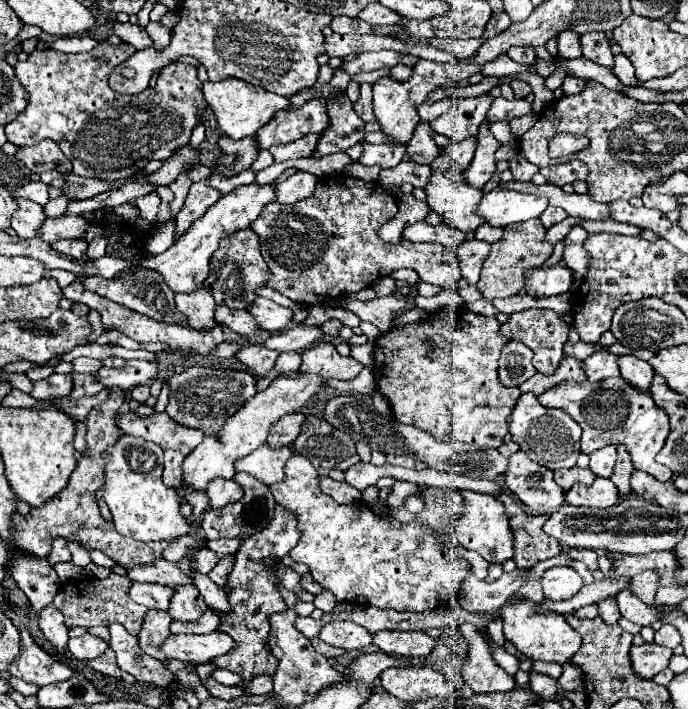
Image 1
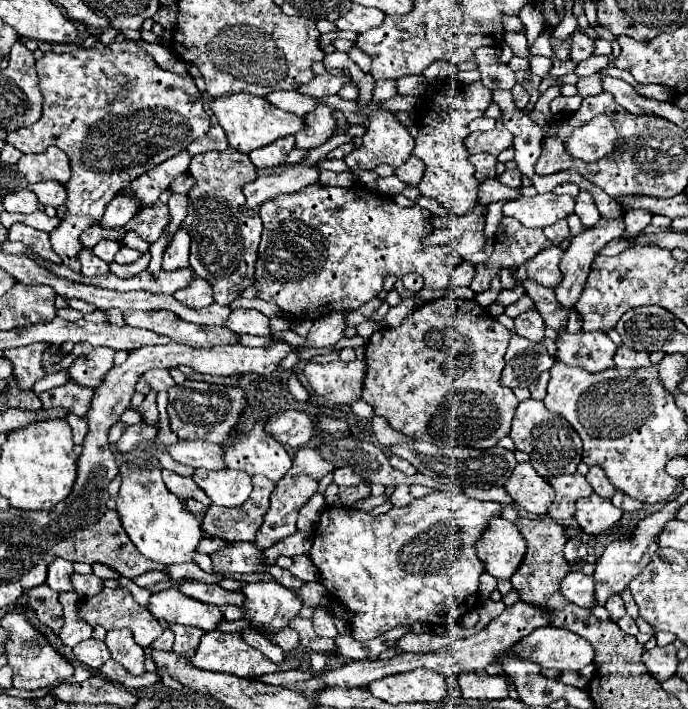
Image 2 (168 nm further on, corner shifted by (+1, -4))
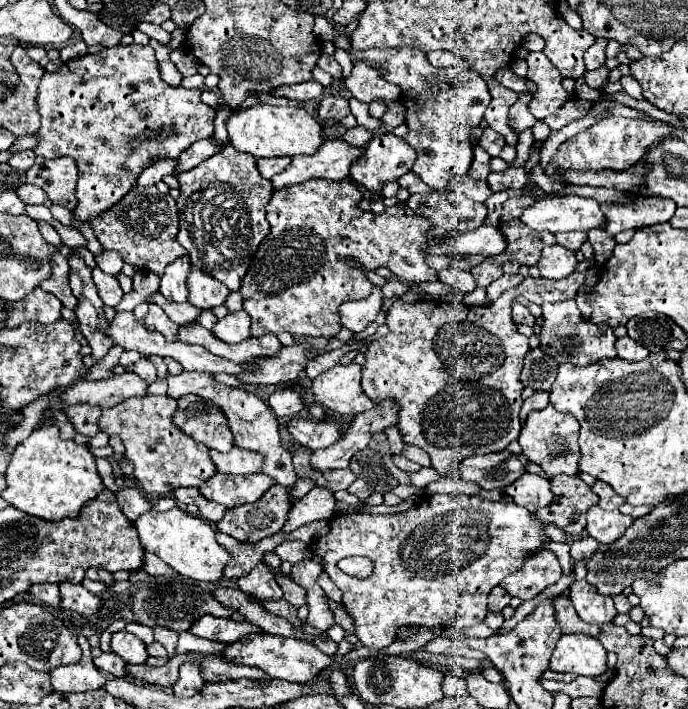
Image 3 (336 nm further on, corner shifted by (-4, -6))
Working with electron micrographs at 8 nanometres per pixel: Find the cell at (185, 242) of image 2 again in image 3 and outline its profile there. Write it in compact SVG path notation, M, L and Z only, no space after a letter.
M178 258L172 264L166 266L164 276L160 278L160 292L170 302L186 302L188 290L186 290L186 276L190 272L190 260Z

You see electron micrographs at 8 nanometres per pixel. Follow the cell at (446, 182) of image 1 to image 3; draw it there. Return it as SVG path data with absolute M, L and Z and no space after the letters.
M350 48L348 56L352 58L352 62L356 60L366 62L374 70L378 70L386 82L396 84L400 88L400 102L406 108L406 126L408 126L408 134L404 136L404 140L416 150L416 162L412 166L412 172L432 190L448 192L450 180L458 174L466 174L472 164L470 130L480 124L482 114L490 104L490 92L484 78L466 66L436 68L426 60L426 54L420 52L418 48L370 48L370 50Z

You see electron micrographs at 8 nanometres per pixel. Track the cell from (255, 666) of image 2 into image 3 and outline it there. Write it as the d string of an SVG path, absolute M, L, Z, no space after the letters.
M252 634L252 636L244 636L244 640L238 640L236 644L226 644L222 658L234 664L256 666L264 670L270 678L280 678L280 680L288 680L296 684L308 684L324 668L334 664L334 660L326 656L324 652L320 652L314 644L306 644L306 642L282 638L282 636L272 636L272 634Z

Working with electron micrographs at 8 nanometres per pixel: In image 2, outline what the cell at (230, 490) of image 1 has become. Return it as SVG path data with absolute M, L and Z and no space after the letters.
M197 468L193 474L193 480L203 488L203 492L211 498L213 504L217 506L241 506L253 486L251 486L251 476L239 470L205 470Z

